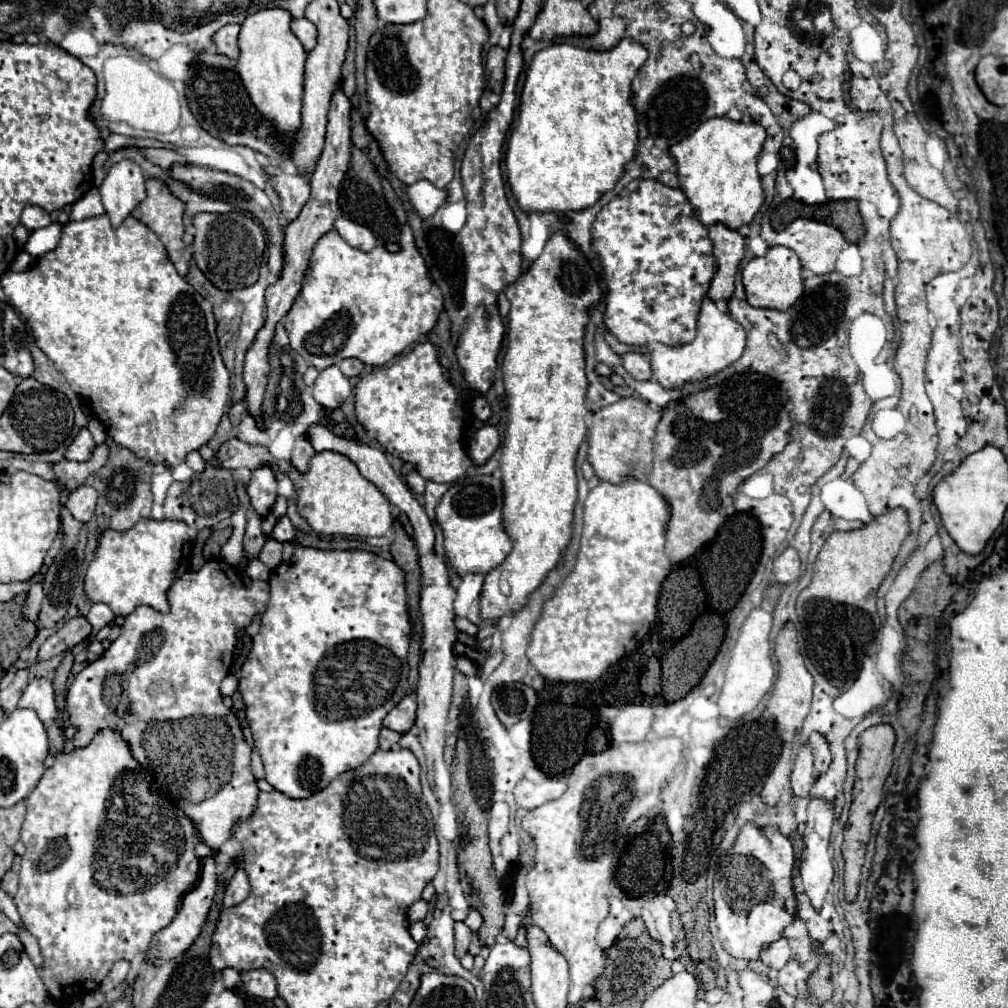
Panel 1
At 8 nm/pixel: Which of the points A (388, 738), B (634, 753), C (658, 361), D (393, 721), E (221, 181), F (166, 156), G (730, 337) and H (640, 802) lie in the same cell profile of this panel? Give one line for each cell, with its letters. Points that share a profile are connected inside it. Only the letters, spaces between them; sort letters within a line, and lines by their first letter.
A
B H
C G
D
E
F

